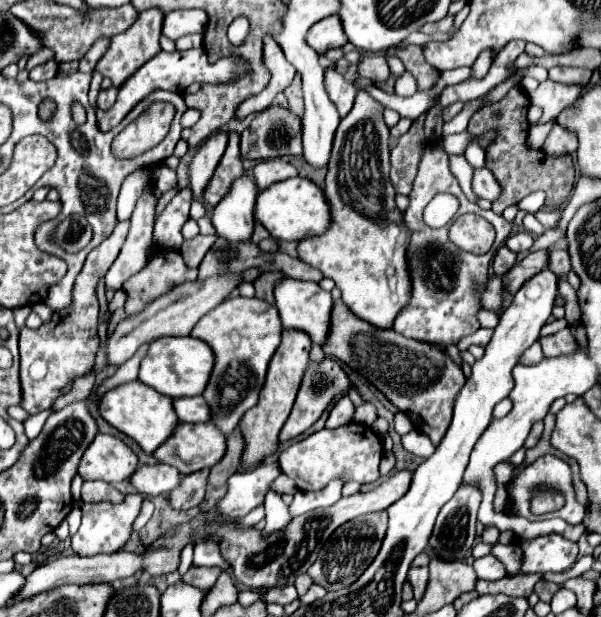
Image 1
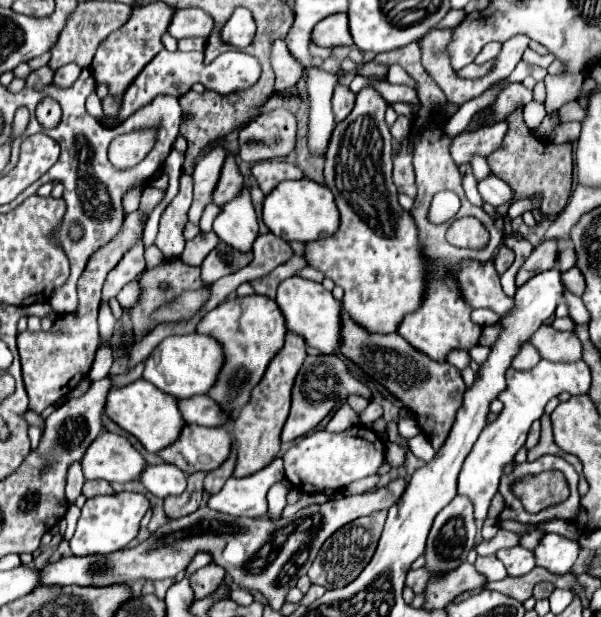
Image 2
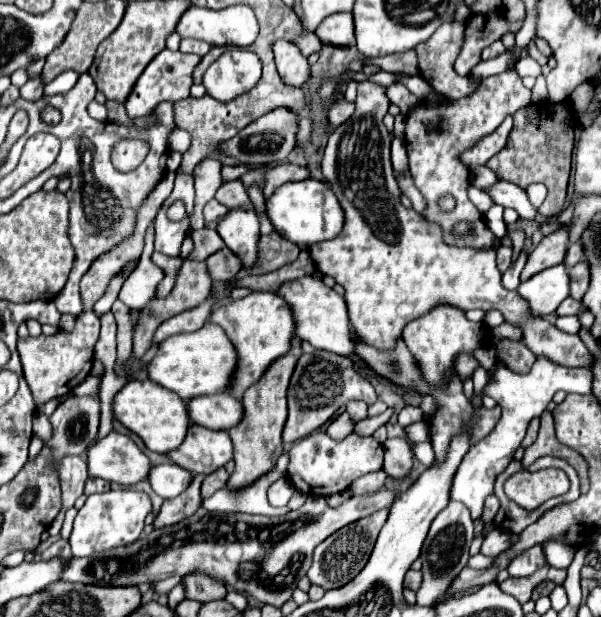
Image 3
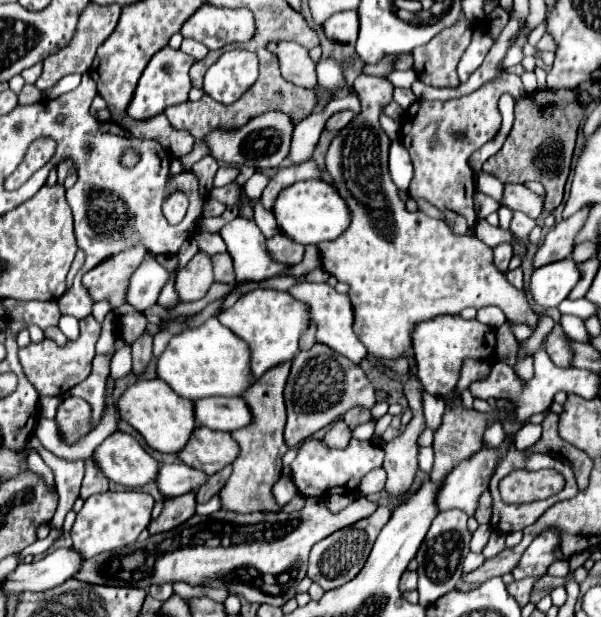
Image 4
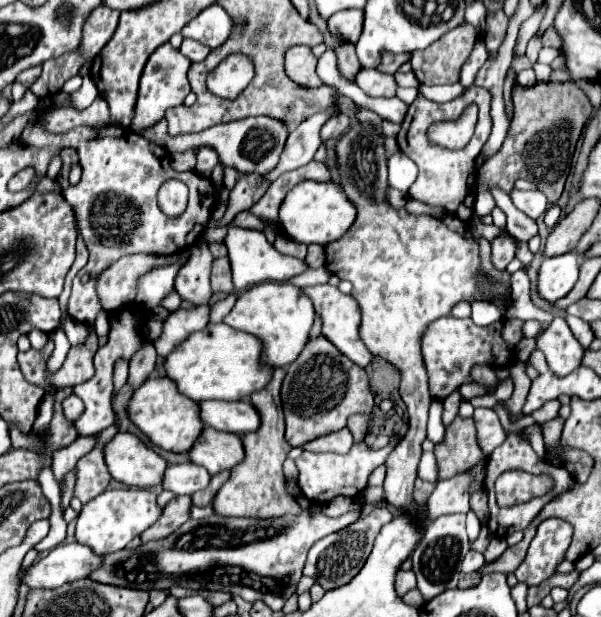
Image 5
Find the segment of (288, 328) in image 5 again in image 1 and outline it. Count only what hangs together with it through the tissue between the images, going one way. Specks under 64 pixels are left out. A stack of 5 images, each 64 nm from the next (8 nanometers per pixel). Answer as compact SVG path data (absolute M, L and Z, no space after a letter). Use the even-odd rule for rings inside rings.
M232 296L222 304L204 314L192 328L190 336L196 336L210 344L216 356L216 364L210 382L204 390L204 398L212 408L212 424L216 424L224 434L230 434L240 416L252 408L258 400L258 390L264 384L266 368L282 338L282 322L276 306L260 298Z

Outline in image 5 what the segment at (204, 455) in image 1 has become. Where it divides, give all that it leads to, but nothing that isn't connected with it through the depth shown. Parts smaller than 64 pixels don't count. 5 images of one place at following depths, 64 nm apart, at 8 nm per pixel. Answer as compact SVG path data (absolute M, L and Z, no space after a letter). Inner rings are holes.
M206 426L188 456L194 464L204 466L214 476L222 470L232 470L244 460L244 444L236 434Z

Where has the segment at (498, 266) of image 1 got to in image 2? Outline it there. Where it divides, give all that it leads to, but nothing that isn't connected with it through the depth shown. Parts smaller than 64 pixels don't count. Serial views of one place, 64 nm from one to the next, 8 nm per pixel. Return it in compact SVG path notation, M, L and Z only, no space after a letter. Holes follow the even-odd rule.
M500 246L498 248L498 252L496 252L496 272L500 272L500 274L504 274L510 266L512 266L512 262L514 262L514 252L508 248L508 246Z

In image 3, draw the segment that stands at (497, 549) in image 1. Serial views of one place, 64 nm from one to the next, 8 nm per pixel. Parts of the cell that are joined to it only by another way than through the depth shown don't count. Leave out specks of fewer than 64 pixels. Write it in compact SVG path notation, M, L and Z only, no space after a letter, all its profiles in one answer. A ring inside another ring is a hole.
M536 544L536 546L528 548L526 552L522 552L520 556L516 556L516 560L512 560L512 564L508 566L508 572L514 578L524 578L524 576L530 576L544 566L546 566L544 546Z

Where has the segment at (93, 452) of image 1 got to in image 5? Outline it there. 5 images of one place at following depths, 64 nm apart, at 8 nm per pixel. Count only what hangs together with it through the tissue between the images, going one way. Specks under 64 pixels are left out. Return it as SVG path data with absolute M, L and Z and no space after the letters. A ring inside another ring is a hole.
M118 432L104 448L104 460L114 480L126 486L162 486L168 462L146 446L136 434Z

